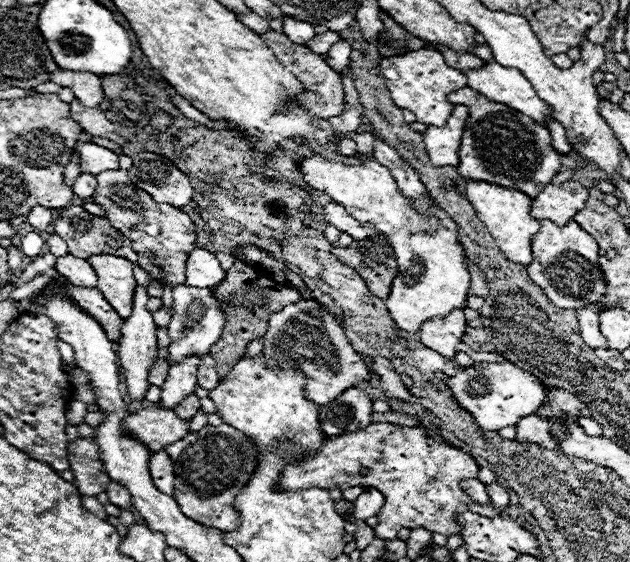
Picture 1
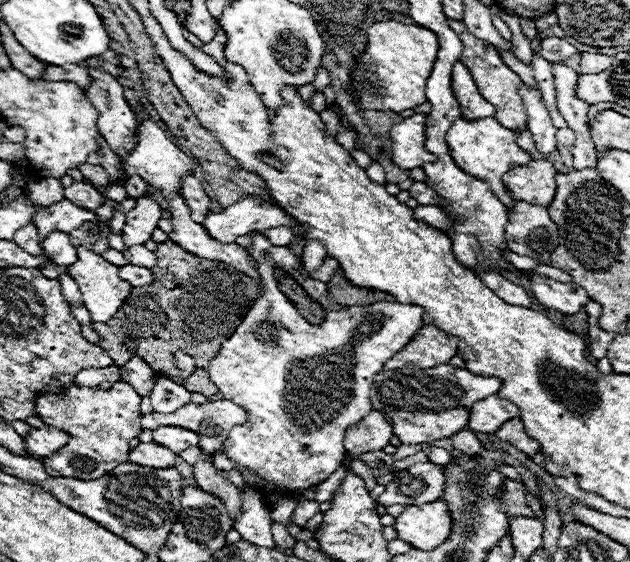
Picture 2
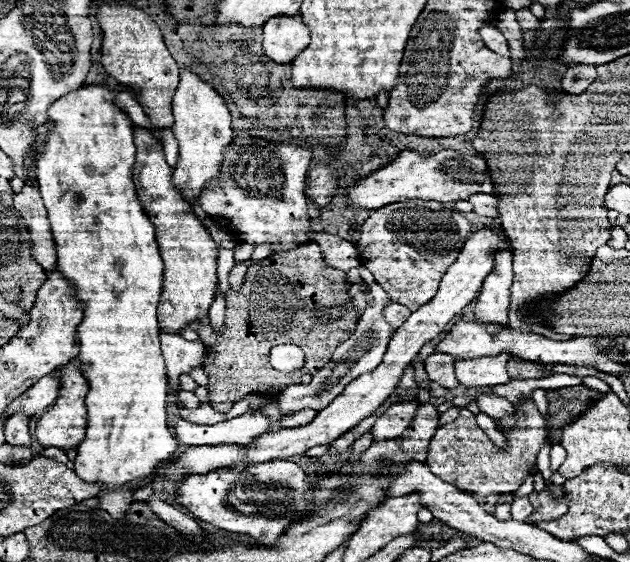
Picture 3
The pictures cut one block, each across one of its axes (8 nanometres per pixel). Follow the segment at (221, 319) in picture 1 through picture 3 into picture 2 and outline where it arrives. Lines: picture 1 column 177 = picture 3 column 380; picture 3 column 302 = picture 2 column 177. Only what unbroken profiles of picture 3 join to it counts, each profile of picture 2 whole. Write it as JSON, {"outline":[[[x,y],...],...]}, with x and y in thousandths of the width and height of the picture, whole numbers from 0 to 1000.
{"outline":[[[251,673],[238,698],[238,712],[241,712],[244,733],[270,737],[302,715],[302,698],[267,673]]]}

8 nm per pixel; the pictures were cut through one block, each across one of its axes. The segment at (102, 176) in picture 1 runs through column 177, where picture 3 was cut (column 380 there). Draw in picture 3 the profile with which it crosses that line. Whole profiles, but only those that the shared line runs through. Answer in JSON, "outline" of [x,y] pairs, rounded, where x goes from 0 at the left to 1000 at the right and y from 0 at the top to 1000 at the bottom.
{"outline":[[[654,352],[594,374],[575,399],[565,441],[571,445],[571,470],[594,488],[597,505],[616,520],[619,534],[657,555],[689,530],[702,488],[721,470],[743,416],[746,395],[730,377],[711,374],[698,359]]]}

